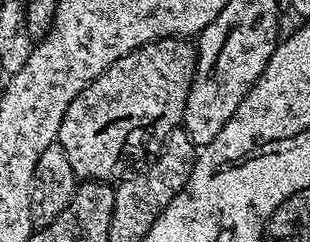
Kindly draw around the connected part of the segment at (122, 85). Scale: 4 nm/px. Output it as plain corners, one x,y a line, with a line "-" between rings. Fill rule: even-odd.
170,36
154,40
117,58
109,70
69,102
57,143
65,150
80,181
118,181
128,171
134,136
139,140
159,135
166,138
182,125
196,59
197,48
190,39

